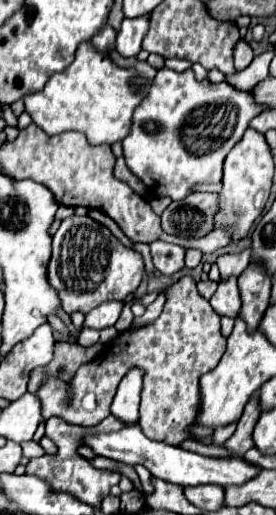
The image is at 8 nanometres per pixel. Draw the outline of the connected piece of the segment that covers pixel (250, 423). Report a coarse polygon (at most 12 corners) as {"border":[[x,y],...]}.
{"border":[[258,393],[246,405],[234,435],[224,443],[242,457],[252,443],[252,429],[260,417]]}

